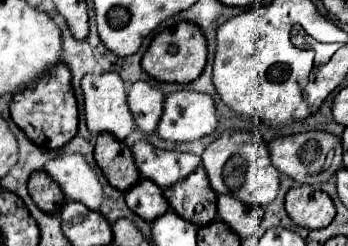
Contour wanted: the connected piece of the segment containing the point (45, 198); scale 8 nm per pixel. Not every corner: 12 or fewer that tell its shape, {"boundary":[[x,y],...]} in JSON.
{"boundary":[[34,172],[28,192],[46,214],[58,214],[64,194],[46,172]]}

